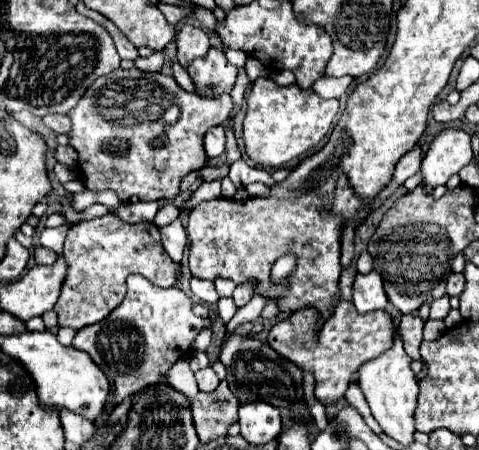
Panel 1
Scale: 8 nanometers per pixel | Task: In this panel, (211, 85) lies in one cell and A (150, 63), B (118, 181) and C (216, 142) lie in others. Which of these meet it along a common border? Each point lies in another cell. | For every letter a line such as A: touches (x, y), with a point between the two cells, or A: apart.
A: apart
B: touches (210, 97)
C: apart

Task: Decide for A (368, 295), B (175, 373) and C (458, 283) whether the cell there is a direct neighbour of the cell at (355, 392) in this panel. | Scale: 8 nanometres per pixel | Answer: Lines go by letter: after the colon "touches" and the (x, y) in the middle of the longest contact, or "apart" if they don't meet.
A: apart
B: apart
C: apart

